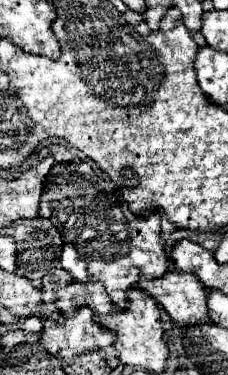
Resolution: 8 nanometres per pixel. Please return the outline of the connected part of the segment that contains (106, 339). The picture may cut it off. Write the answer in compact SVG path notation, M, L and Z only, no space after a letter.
M82 305L72 317L64 317L62 321L44 319L40 341L48 353L72 359L74 355L92 349L104 349L112 345L116 337L110 329L94 321L94 313L88 309L88 305Z

